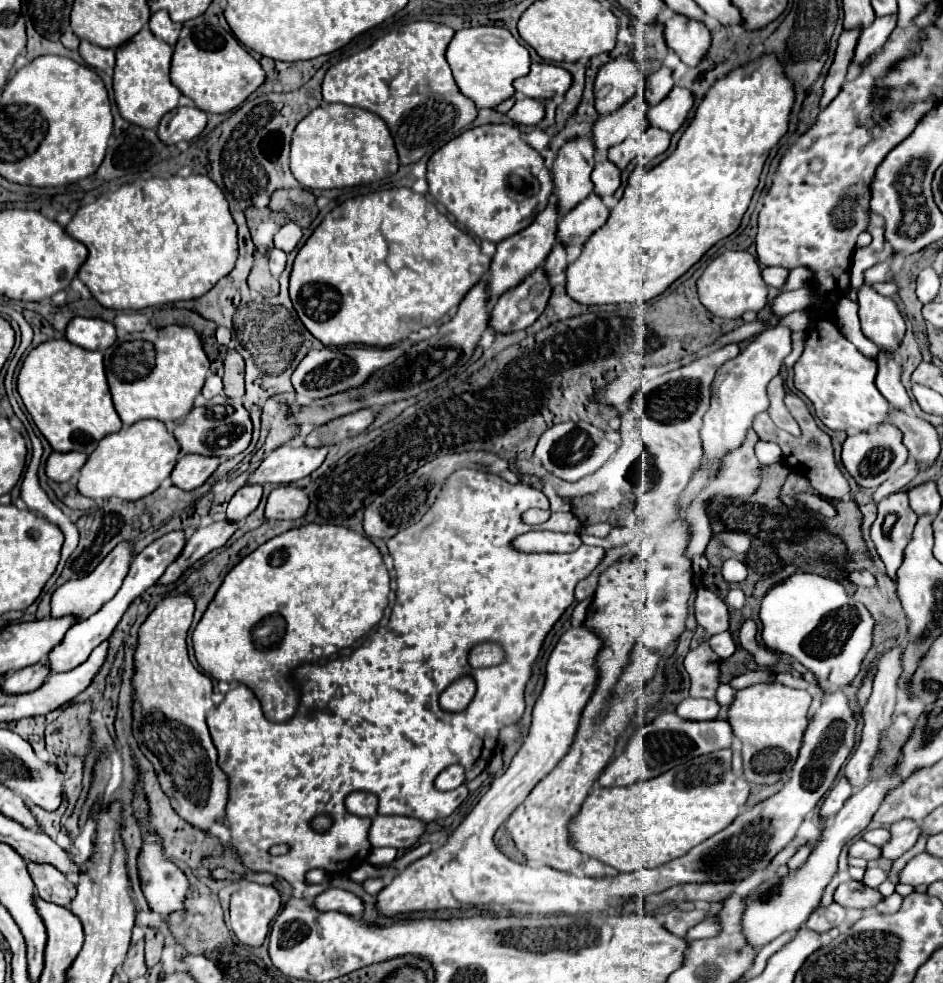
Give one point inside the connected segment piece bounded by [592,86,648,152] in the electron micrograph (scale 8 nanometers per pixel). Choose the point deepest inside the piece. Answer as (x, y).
(629, 120)

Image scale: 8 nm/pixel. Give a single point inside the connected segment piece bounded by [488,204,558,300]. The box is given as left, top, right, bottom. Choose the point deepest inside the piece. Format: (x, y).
(515, 258)

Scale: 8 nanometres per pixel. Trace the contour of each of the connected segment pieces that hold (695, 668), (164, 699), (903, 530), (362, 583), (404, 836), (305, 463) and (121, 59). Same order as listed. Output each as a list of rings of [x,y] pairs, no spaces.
[[[702,642],[698,648],[690,650],[684,668],[690,674],[692,686],[690,686],[690,696],[694,698],[714,698],[714,692],[718,688],[718,656],[712,652],[708,642]]]
[[[170,596],[164,598],[154,612],[146,618],[146,622],[140,626],[138,634],[138,648],[134,654],[136,662],[136,674],[134,674],[134,688],[136,688],[136,700],[134,700],[134,722],[132,722],[132,734],[138,740],[140,750],[144,756],[154,764],[154,770],[158,774],[158,782],[164,790],[164,794],[170,798],[172,808],[186,820],[190,826],[210,832],[210,828],[224,818],[226,814],[226,800],[228,800],[228,776],[220,770],[216,764],[216,748],[212,744],[212,738],[208,734],[206,726],[206,712],[212,704],[212,682],[208,676],[198,672],[192,662],[188,660],[188,648],[186,648],[186,636],[188,628],[192,624],[194,614],[194,602],[188,596]]]
[[[904,492],[892,494],[878,504],[878,518],[872,524],[872,542],[892,582],[898,578],[896,572],[902,566],[902,556],[906,544],[910,544],[916,522],[918,518],[908,506],[908,494]]]
[[[306,524],[302,528],[294,528],[288,530],[268,542],[264,542],[260,548],[256,548],[252,554],[248,554],[242,562],[238,562],[228,576],[224,578],[222,586],[218,588],[216,596],[212,598],[208,610],[204,612],[202,620],[198,622],[194,634],[192,634],[192,646],[194,646],[194,656],[196,662],[200,664],[200,668],[210,674],[214,680],[224,680],[224,682],[242,682],[246,686],[250,686],[254,690],[254,694],[258,696],[262,708],[264,708],[264,716],[272,722],[284,722],[288,718],[294,716],[296,708],[298,708],[298,692],[294,688],[294,684],[290,682],[290,674],[294,668],[302,666],[304,662],[312,662],[320,658],[328,658],[342,648],[352,646],[360,636],[364,636],[374,624],[378,624],[384,616],[384,610],[388,606],[388,594],[390,594],[390,574],[388,568],[382,560],[382,552],[374,546],[374,542],[366,536],[360,536],[344,526],[332,526],[332,524]]]
[[[376,816],[370,828],[374,848],[392,846],[396,850],[412,848],[426,832],[426,822],[412,816]]]
[[[290,444],[276,448],[268,454],[258,470],[250,476],[250,484],[290,484],[300,478],[310,476],[326,458],[328,448],[294,448]]]
[[[142,28],[134,38],[116,48],[114,68],[114,100],[124,120],[142,128],[158,128],[162,116],[178,106],[180,90],[170,82],[172,48],[158,40],[148,28]]]

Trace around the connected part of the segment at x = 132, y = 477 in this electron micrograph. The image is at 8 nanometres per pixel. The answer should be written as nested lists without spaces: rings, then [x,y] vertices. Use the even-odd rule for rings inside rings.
[[[142,420],[132,426],[124,426],[122,430],[108,434],[98,442],[96,450],[80,470],[78,490],[88,498],[118,496],[122,500],[138,500],[146,494],[152,494],[162,484],[162,480],[170,476],[178,456],[178,442],[166,430],[164,422]]]

